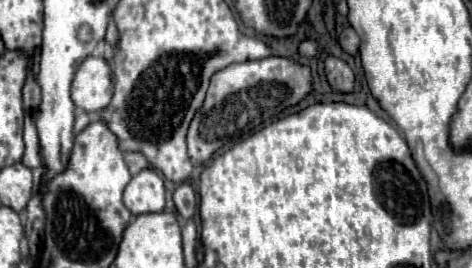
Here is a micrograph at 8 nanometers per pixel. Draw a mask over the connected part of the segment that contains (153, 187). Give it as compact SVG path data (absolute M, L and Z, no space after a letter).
M150 168L136 174L124 190L124 206L134 214L150 214L164 210L164 182Z

